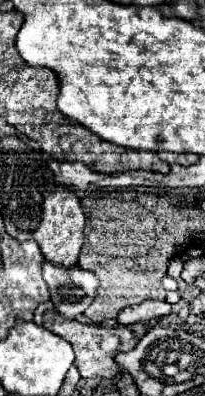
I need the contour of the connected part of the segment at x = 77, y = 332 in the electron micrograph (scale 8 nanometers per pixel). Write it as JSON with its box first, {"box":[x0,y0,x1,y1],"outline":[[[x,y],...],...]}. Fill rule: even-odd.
{"box":[45,310,137,378],"outline":[[[47,310],[45,316],[45,328],[51,330],[53,334],[59,334],[61,338],[65,338],[73,350],[75,350],[75,366],[79,368],[79,374],[83,378],[93,378],[93,376],[101,376],[101,378],[115,378],[119,372],[105,372],[105,368],[109,368],[109,362],[105,358],[111,358],[119,352],[127,352],[131,348],[135,348],[137,340],[133,336],[133,332],[127,326],[117,326],[117,328],[103,328],[103,326],[91,326],[91,324],[83,324],[77,320],[69,320],[59,316],[57,310]]]}

